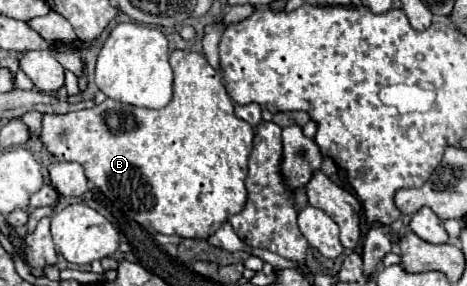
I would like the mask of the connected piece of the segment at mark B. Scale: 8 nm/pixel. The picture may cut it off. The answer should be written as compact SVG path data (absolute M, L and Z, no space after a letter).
M174 51L170 55L170 65L174 71L174 97L172 101L158 111L152 109L140 109L134 105L126 105L114 99L106 99L100 105L94 105L92 109L84 109L84 111L72 111L66 115L44 115L42 117L42 133L40 139L44 143L44 147L58 159L58 161L76 161L86 169L86 177L110 199L112 207L116 207L122 215L126 215L128 219L134 219L138 225L142 225L150 234L164 233L164 235L178 235L178 237L196 237L196 239L206 239L208 235L212 235L224 221L228 221L230 215L240 213L244 209L246 203L246 177L248 177L248 159L252 153L252 141L254 141L254 129L246 123L240 121L234 115L234 105L230 95L226 93L226 87L222 83L222 77L216 69L210 67L210 63L204 59L204 55L192 53L192 51Z

